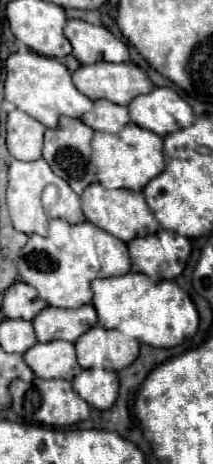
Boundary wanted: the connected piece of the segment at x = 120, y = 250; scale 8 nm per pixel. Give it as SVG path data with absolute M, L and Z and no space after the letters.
M56 220L56 226L62 226L62 230L50 236L32 234L18 258L18 270L22 280L26 284L32 284L50 306L78 308L82 304L90 304L90 282L94 278L120 276L130 272L128 248L120 238L108 234L92 222L80 222L72 226L64 220Z

